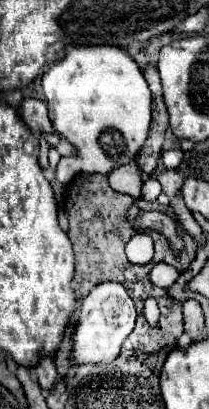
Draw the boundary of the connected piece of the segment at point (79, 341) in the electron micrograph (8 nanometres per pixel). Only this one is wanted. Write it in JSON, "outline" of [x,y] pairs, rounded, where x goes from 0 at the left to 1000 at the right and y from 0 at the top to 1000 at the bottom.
{"outline":[[[569,689],[464,694],[388,738],[349,812],[340,885],[359,895],[550,885],[579,861],[579,841],[627,817],[636,797],[646,797],[646,748],[608,709]]]}

